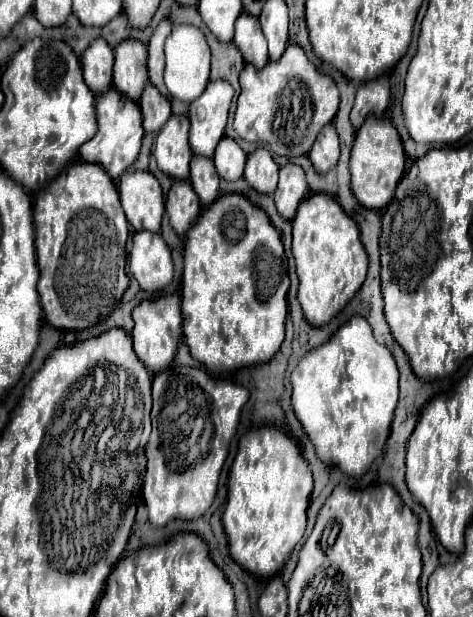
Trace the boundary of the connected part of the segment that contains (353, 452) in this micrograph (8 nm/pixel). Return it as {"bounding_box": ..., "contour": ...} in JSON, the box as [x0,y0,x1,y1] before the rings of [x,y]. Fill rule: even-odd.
{"bounding_box":[291,315,399,477],"contour":[[[359,315],[345,323],[329,341],[311,349],[291,373],[291,409],[295,411],[305,435],[315,445],[317,457],[327,467],[339,467],[343,473],[363,477],[371,463],[381,455],[389,437],[393,411],[399,397],[399,371],[389,347],[375,341],[371,327]]]}

